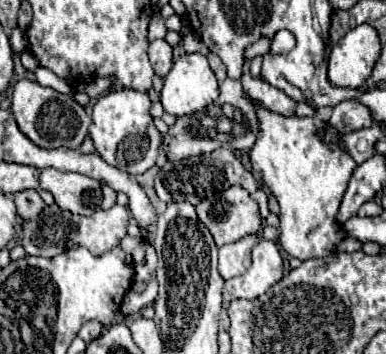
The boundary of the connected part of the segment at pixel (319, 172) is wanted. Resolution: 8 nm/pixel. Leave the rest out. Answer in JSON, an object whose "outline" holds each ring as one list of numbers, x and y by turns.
{"outline":[[253,103,253,107,259,119,259,131,257,141,249,151,249,159,253,169,263,175,263,183,281,207,279,241,283,249,301,261,331,255,335,245,345,239,345,231,341,231,335,215,357,163,347,151,329,141,321,141,323,137,319,135,317,125,325,125,325,121,297,115,283,117,259,103]]}

